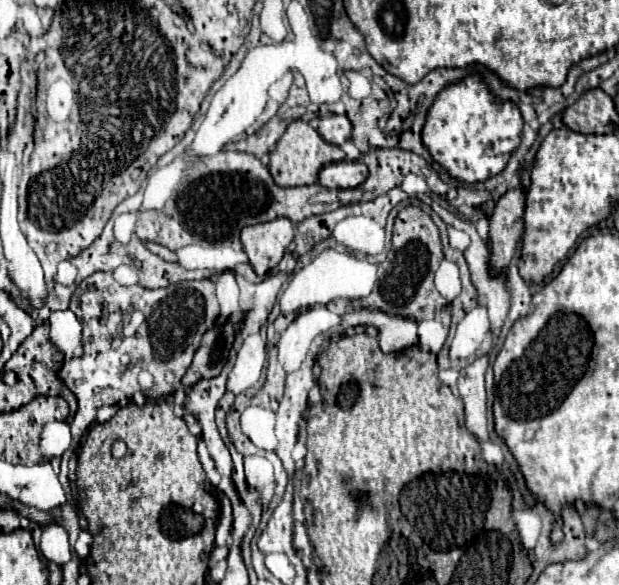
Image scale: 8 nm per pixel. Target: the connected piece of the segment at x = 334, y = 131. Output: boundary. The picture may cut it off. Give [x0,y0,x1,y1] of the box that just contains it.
[316,114,352,146]

